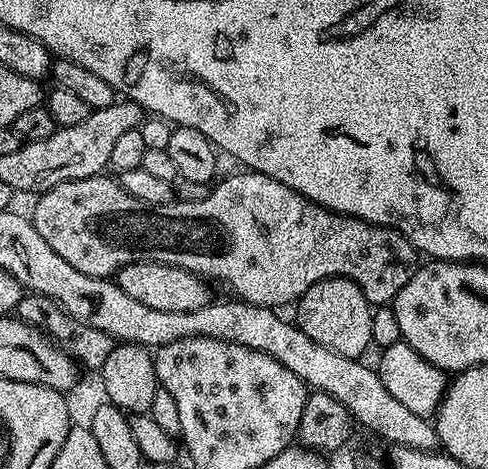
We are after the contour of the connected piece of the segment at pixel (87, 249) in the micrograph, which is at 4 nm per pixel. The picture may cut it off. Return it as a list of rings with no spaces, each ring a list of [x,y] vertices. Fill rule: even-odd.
[[[239,172],[243,173],[220,180],[212,188],[209,199],[201,199],[201,203],[176,200],[169,205],[146,205],[133,199],[114,176],[108,175],[52,185],[40,192],[43,194],[35,205],[33,220],[37,235],[41,235],[65,263],[85,275],[110,278],[134,261],[160,261],[207,279],[216,277],[231,288],[232,298],[274,310],[278,310],[279,305],[298,302],[313,283],[330,277],[344,277],[357,283],[372,307],[387,307],[419,270],[421,254],[398,228],[371,225],[357,217],[329,211],[264,173]]]

